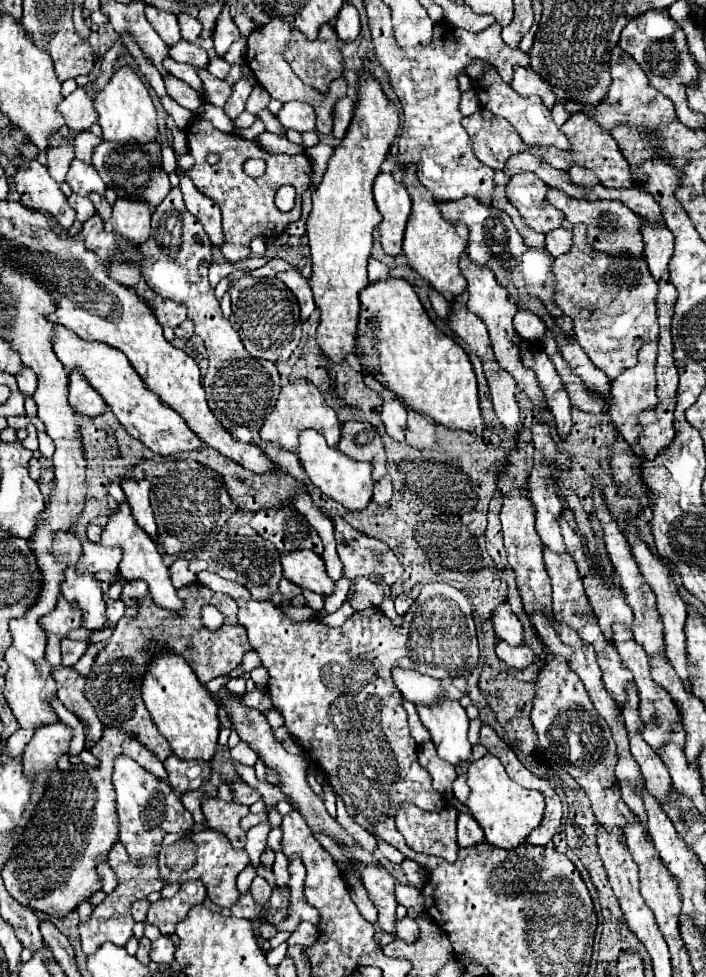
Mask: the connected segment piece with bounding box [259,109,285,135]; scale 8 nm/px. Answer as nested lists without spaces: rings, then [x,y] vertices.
[[[263,109],[261,113],[259,113],[259,119],[265,123],[265,129],[267,131],[271,131],[271,133],[275,133],[275,135],[285,135],[285,127],[277,121],[277,117],[273,117],[267,109]]]

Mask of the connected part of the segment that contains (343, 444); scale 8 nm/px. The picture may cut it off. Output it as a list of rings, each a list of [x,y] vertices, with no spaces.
[[[347,421],[341,429],[339,451],[357,461],[369,461],[373,465],[373,479],[381,479],[387,473],[385,449],[381,445],[379,431],[365,421]]]

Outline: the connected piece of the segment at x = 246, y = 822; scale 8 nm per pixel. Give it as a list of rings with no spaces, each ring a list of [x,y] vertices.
[[[263,811],[263,813],[249,813],[249,815],[245,815],[243,819],[241,819],[241,827],[245,829],[245,831],[249,831],[251,827],[255,827],[255,825],[259,825],[259,823],[263,823],[267,819],[267,813]]]

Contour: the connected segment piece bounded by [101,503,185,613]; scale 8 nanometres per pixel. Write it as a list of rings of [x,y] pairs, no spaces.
[[[123,503],[111,517],[109,517],[109,523],[105,525],[103,529],[103,535],[101,535],[101,545],[117,545],[123,549],[123,559],[119,563],[119,573],[125,577],[125,581],[145,581],[147,587],[149,587],[149,595],[153,599],[155,605],[163,607],[163,609],[169,609],[169,611],[175,611],[175,613],[183,613],[185,611],[185,603],[183,599],[177,595],[175,587],[171,585],[171,579],[169,579],[169,569],[165,567],[163,559],[161,559],[161,553],[157,551],[157,545],[155,541],[147,539],[147,533],[135,523],[127,503]]]

